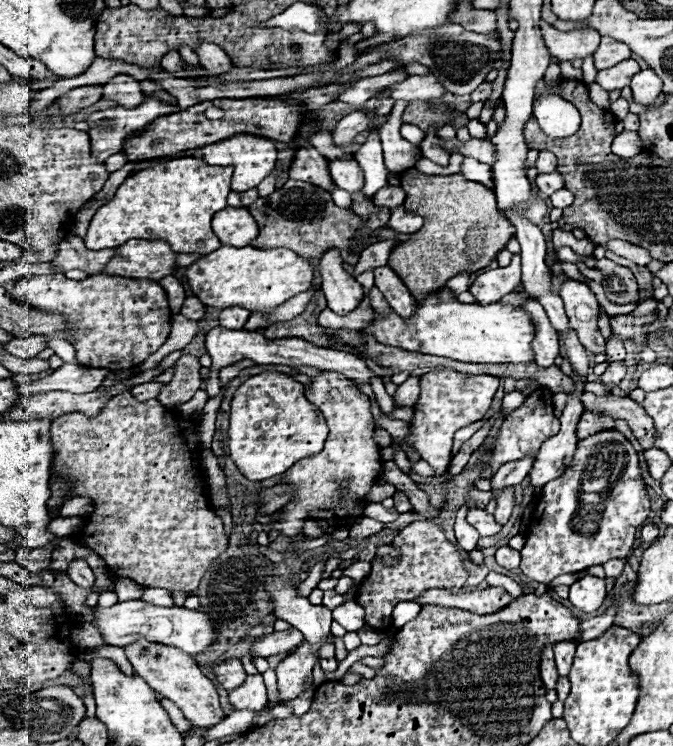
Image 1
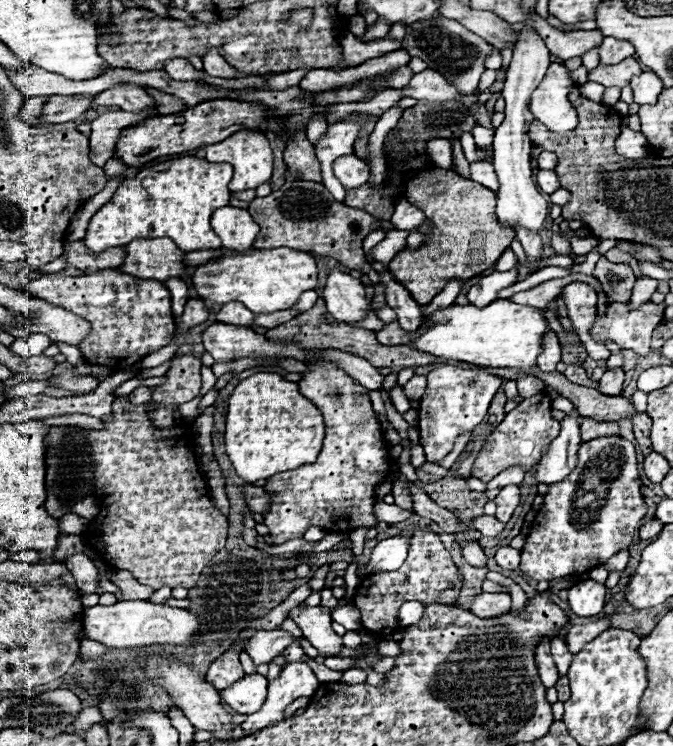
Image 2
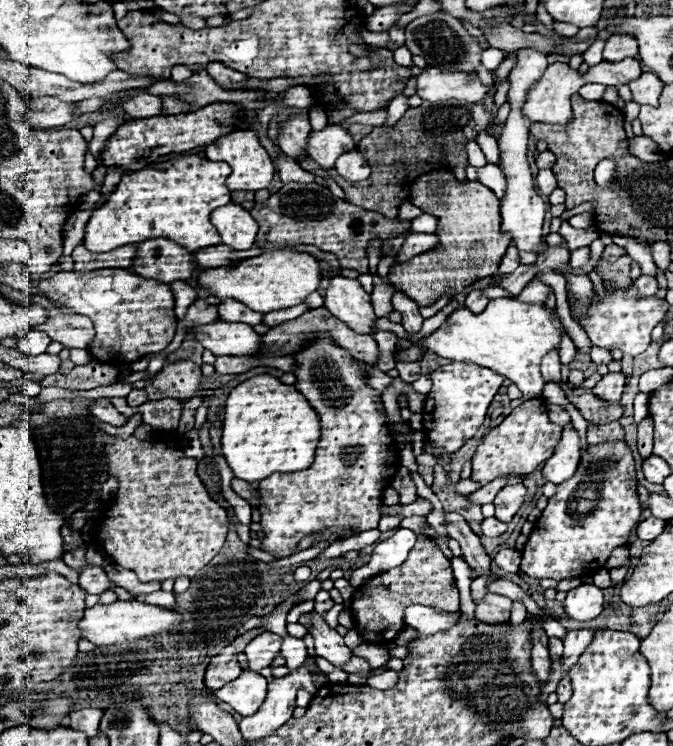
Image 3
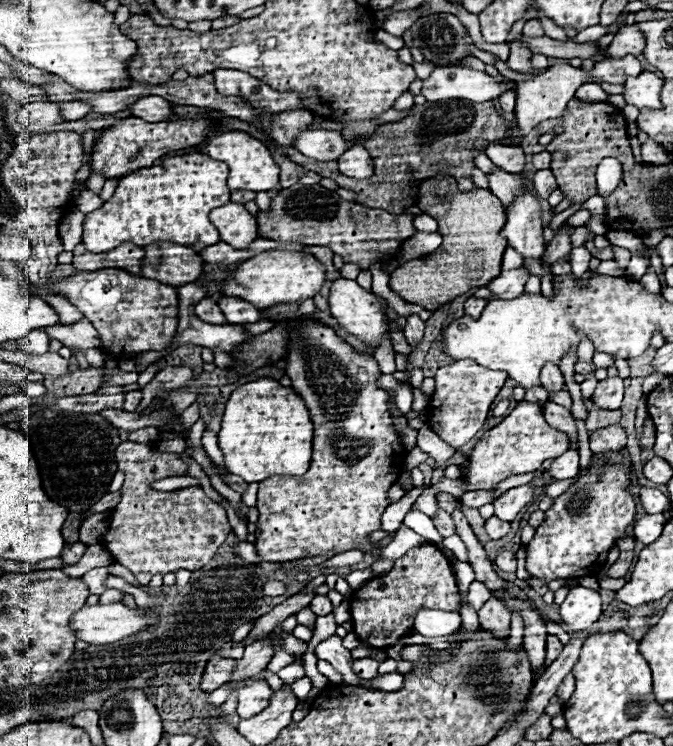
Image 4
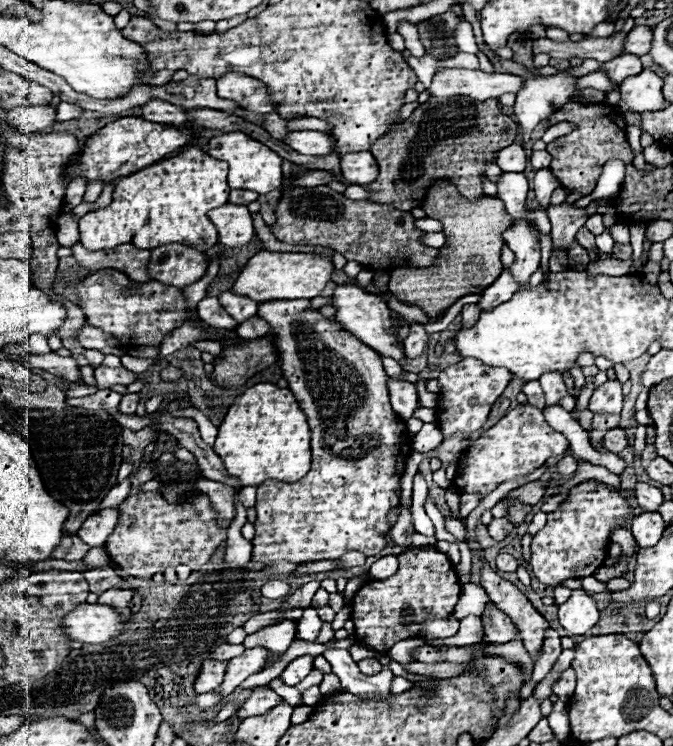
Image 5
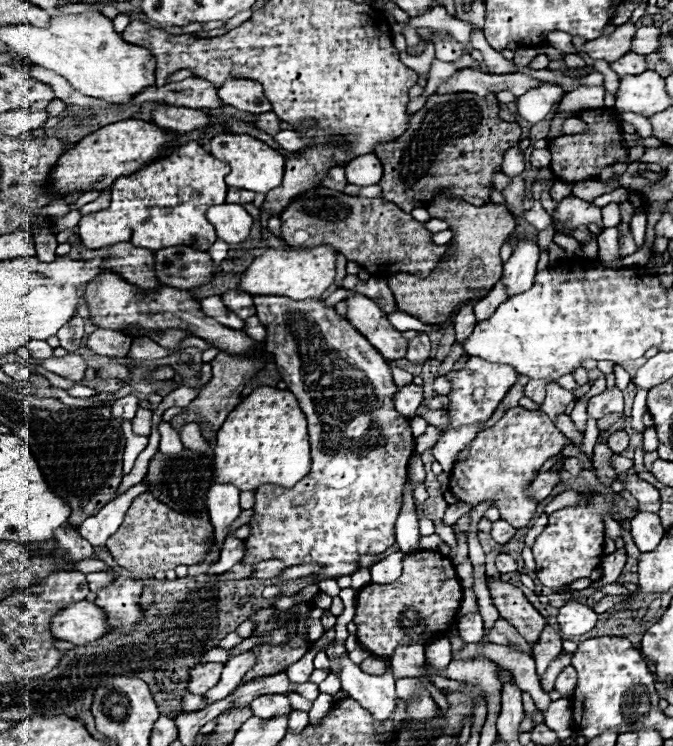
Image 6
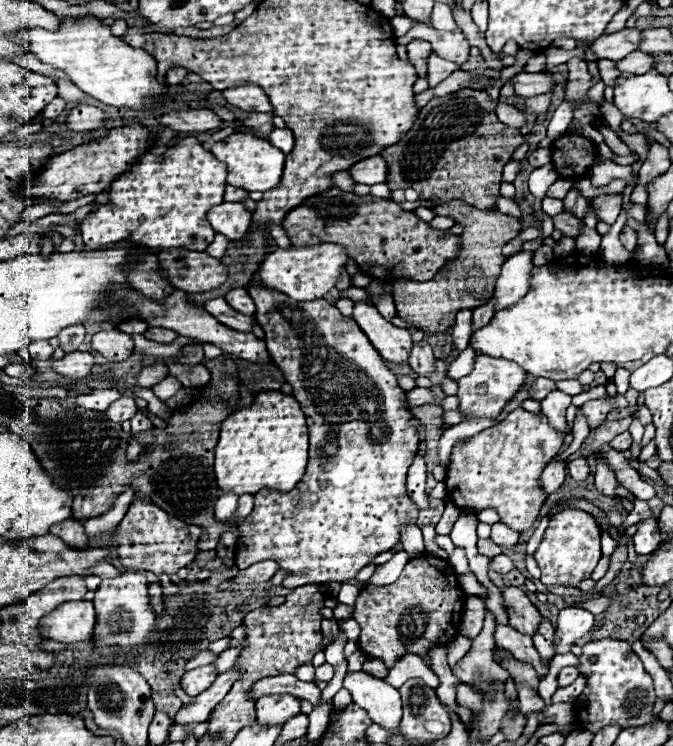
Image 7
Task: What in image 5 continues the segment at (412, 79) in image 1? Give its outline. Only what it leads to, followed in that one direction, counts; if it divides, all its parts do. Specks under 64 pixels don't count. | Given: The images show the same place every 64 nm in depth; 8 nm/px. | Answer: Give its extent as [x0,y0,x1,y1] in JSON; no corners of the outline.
[428,68,524,100]

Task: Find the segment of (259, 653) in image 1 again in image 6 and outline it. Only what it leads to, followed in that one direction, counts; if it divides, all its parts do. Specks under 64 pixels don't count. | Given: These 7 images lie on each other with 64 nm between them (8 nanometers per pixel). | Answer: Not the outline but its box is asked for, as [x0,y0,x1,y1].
[204,652,256,708]

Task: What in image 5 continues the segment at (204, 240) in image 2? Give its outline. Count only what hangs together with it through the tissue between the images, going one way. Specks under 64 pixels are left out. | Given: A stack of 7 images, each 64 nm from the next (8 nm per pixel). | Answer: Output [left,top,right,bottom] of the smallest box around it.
[80,146,228,252]

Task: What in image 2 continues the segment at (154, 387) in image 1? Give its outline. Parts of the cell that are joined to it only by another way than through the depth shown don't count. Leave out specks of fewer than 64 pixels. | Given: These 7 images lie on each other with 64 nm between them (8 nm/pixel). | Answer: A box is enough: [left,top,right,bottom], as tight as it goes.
[130,386,152,406]

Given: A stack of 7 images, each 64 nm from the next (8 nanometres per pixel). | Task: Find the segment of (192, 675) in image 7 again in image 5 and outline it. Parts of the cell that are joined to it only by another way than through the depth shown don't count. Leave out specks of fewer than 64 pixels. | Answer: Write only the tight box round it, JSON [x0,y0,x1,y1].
[194,660,226,694]

